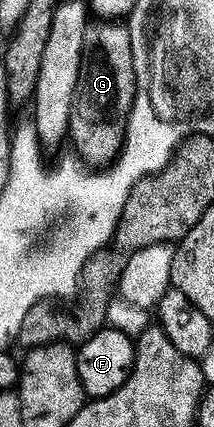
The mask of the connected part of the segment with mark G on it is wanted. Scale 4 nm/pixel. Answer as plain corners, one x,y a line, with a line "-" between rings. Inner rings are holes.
90,20
84,28
86,49
80,64
76,96
70,113
69,141
87,163
109,164
118,157
126,136
126,119
137,91
129,28
122,20

